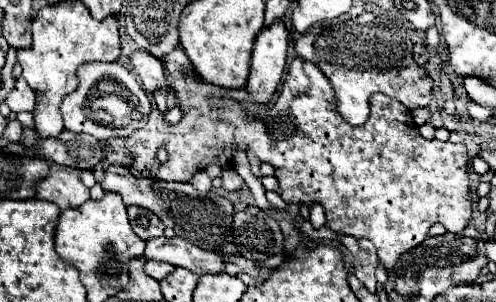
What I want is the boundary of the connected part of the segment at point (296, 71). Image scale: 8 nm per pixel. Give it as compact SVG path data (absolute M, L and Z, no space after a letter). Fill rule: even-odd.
M179 46L171 54L163 58L163 66L175 90L177 106L183 110L183 120L177 126L168 126L162 119L154 117L152 109L147 125L133 132L131 136L111 138L111 154L107 156L105 166L109 164L123 164L129 166L133 172L145 172L153 166L159 146L165 146L169 158L165 164L159 166L159 180L163 182L189 182L197 170L207 168L209 164L227 166L233 162L233 150L253 150L261 162L269 162L277 170L279 178L279 196L287 202L319 202L327 214L327 226L333 232L351 234L355 238L367 238L375 244L379 260L385 264L387 270L393 268L401 252L411 250L413 246L421 244L435 222L443 222L449 232L461 232L467 222L471 220L471 200L469 200L469 178L467 178L467 148L463 144L441 142L441 140L425 140L415 122L411 112L399 104L397 100L385 94L373 94L369 100L369 120L365 126L351 126L347 124L337 110L333 108L333 90L325 74L313 64L305 62L303 58L295 58L291 62L291 72L283 82L283 90L279 92L279 100L273 106L273 116L269 114L251 114L241 108L241 102L227 98L223 88L217 88L205 80L199 80L197 72L189 64L185 50ZM127 154L133 154L131 160Z

